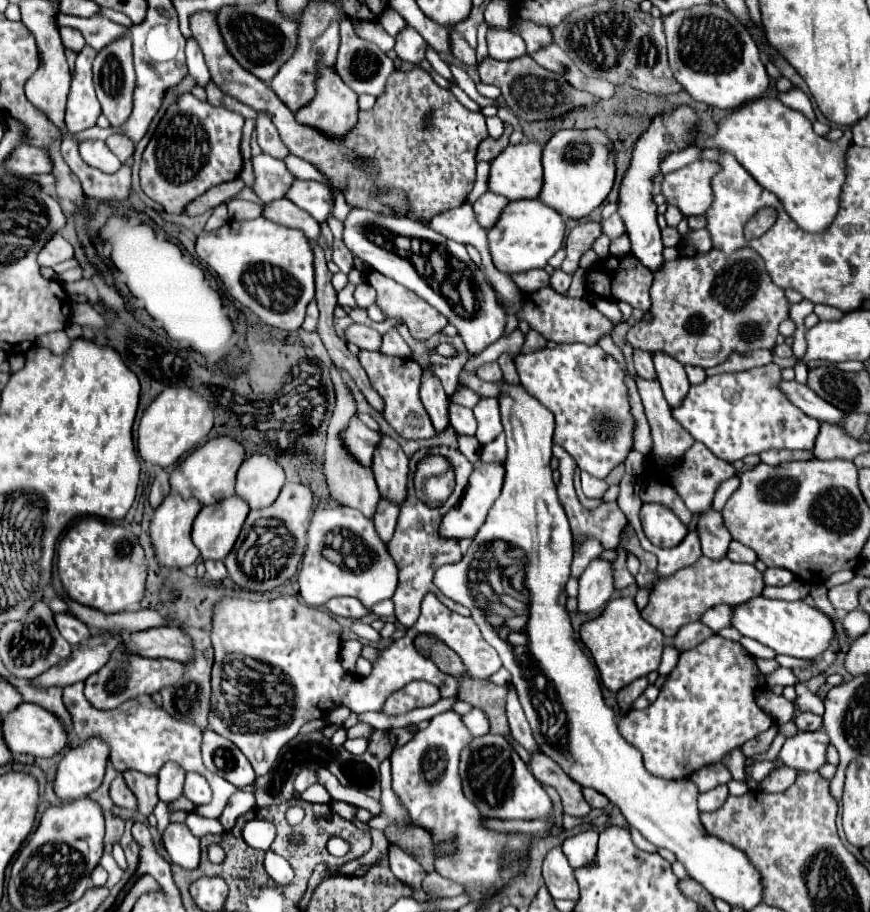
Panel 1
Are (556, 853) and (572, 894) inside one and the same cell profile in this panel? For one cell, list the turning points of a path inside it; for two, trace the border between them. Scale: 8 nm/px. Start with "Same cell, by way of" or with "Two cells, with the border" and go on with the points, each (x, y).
Same cell, by way of (564, 874)

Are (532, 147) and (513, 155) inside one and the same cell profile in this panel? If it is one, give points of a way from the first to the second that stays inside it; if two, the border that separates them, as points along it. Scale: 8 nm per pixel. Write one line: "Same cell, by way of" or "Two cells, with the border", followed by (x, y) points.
Same cell, by way of (521, 149)

